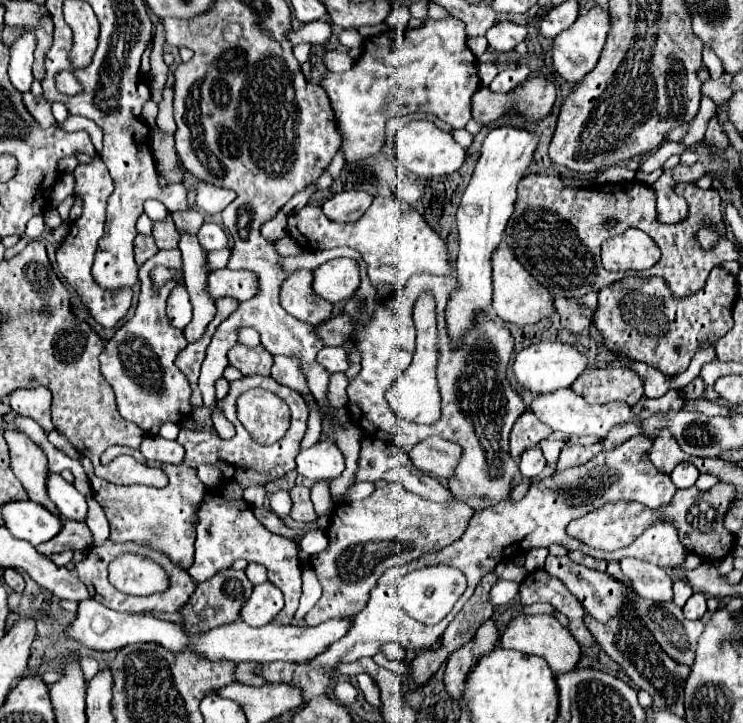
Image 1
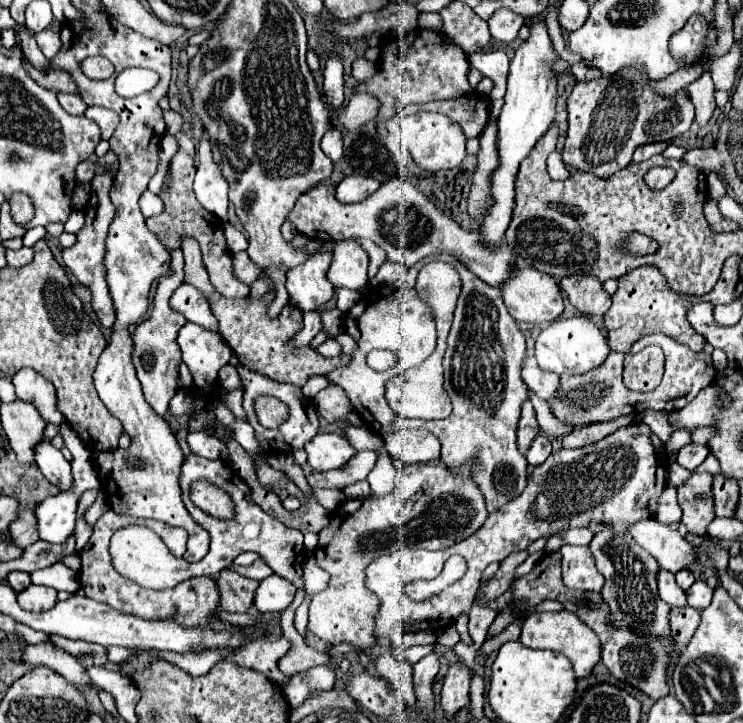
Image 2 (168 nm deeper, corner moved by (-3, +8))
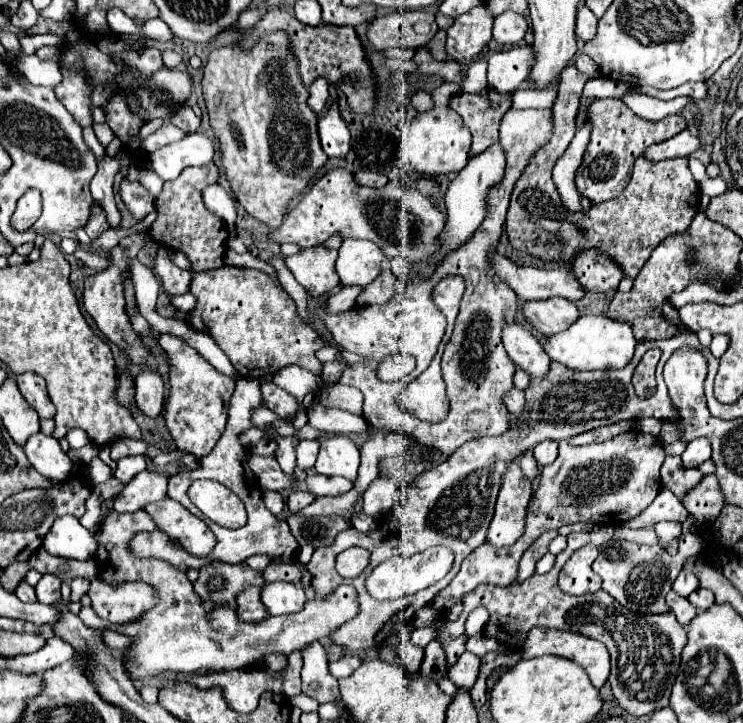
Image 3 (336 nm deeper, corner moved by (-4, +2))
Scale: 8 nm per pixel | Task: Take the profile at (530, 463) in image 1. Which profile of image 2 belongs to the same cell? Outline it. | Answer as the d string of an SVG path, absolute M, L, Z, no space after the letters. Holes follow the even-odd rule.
M537 436L531 444L531 448L527 450L527 462L531 466L539 466L545 462L545 458L551 454L551 442L547 436Z

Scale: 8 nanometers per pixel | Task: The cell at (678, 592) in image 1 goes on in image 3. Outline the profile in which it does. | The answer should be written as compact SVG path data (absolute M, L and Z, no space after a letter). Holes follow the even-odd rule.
M682 570L678 574L678 578L674 580L674 590L680 594L680 596L690 596L692 590L698 588L698 578L694 576L694 572L690 570Z

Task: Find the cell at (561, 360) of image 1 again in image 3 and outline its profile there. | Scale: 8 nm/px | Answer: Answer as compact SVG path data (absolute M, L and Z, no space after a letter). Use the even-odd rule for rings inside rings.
M604 314L580 316L568 330L554 334L544 344L544 350L552 360L556 360L568 368L574 368L574 370L624 368L632 360L634 348L636 348L636 338L634 338L632 326L624 320L620 320L620 322L610 320Z

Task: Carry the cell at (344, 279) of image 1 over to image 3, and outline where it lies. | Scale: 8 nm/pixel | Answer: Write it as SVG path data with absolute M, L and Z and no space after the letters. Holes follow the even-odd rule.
M348 238L342 242L336 260L336 272L342 284L368 286L382 270L384 254L370 240Z

